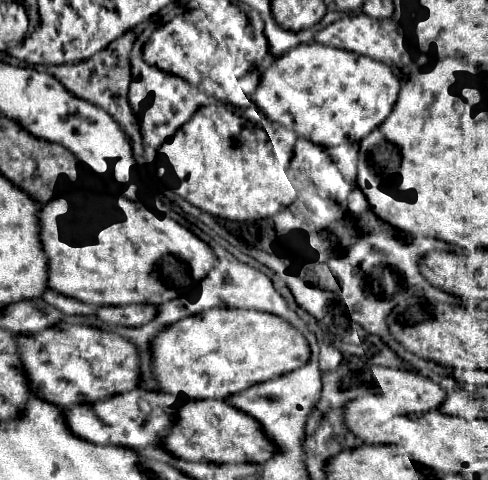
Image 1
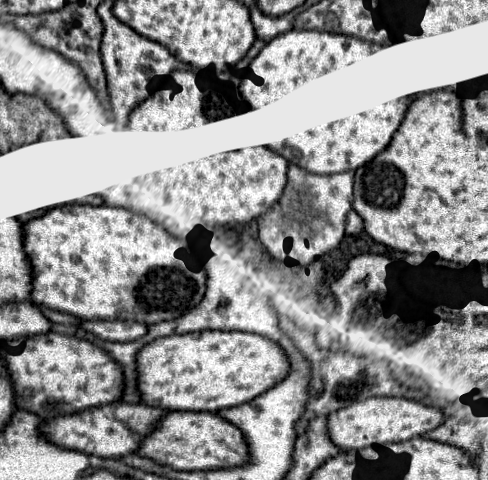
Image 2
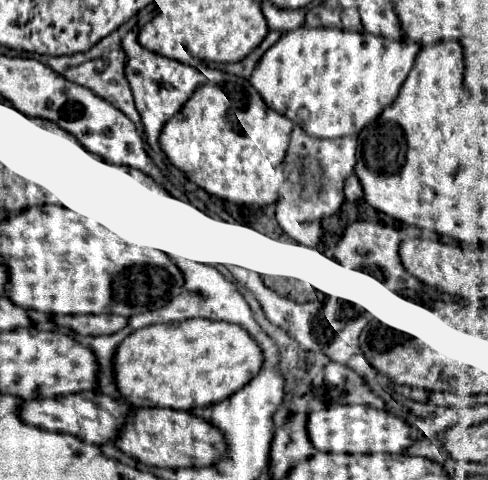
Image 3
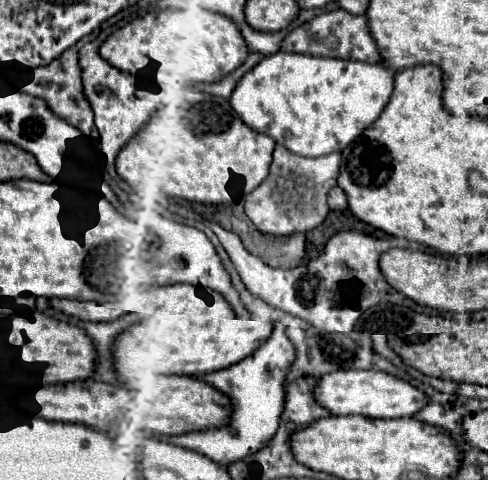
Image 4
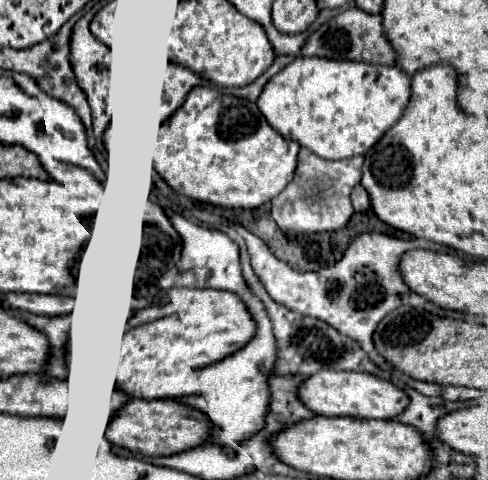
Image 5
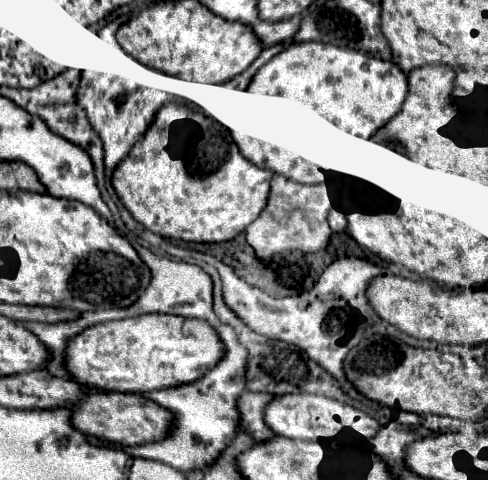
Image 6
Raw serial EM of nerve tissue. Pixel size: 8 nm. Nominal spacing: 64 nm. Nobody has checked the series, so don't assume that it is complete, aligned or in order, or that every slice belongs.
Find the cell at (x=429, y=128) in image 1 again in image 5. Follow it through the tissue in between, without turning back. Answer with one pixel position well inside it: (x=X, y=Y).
(x=483, y=187)

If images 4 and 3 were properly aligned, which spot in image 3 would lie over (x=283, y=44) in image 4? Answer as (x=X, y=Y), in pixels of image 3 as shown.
(x=302, y=20)

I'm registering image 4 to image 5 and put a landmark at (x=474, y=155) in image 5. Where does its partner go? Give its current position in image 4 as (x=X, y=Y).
(x=451, y=154)

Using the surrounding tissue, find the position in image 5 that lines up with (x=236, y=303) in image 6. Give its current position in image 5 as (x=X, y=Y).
(x=258, y=278)

